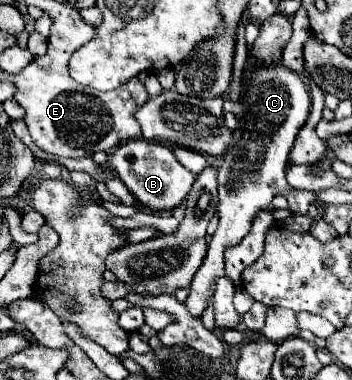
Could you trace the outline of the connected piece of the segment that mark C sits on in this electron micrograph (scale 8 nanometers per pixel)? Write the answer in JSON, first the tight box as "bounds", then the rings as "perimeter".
{"bounds":[186,61,312,317],"perimeter":[[[276,61],[272,65],[246,69],[242,105],[246,107],[246,113],[238,119],[242,125],[240,141],[236,147],[228,149],[228,153],[224,155],[224,163],[218,169],[220,223],[216,233],[212,235],[212,243],[208,245],[210,251],[206,253],[202,267],[190,283],[190,295],[186,299],[186,309],[194,317],[202,317],[210,297],[214,295],[216,281],[226,275],[224,251],[244,239],[256,213],[270,207],[276,195],[290,193],[290,185],[286,183],[288,153],[298,131],[304,127],[310,115],[312,95],[296,71],[282,65],[282,61]]]}

